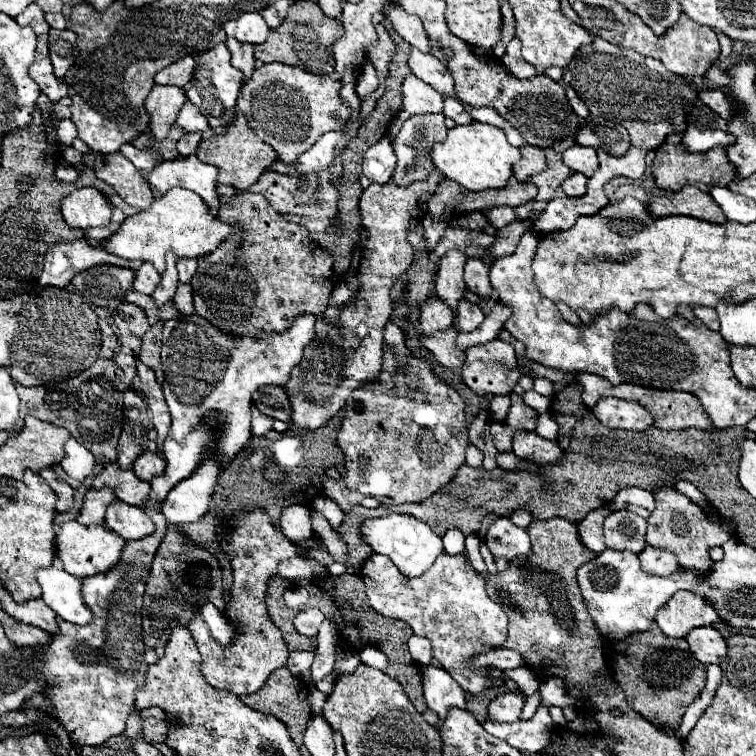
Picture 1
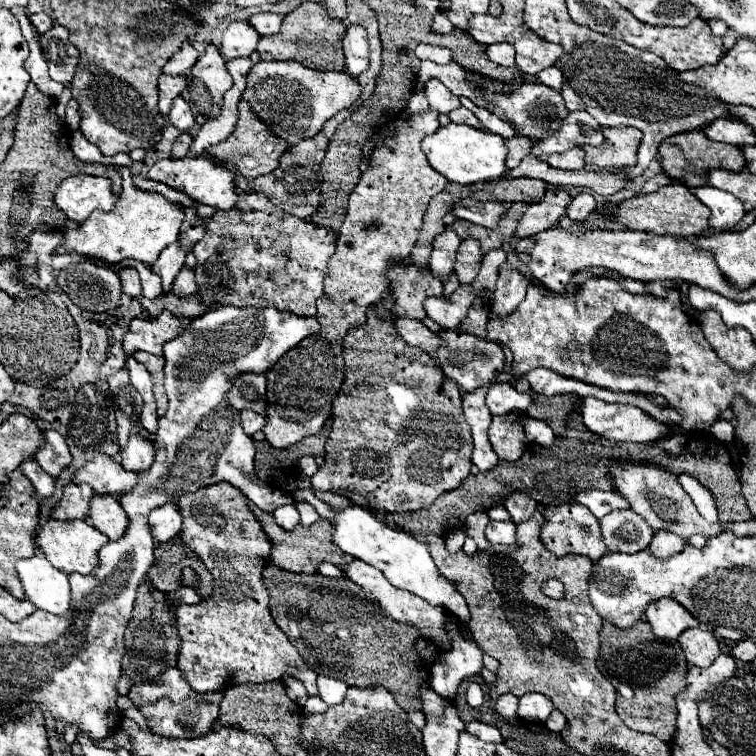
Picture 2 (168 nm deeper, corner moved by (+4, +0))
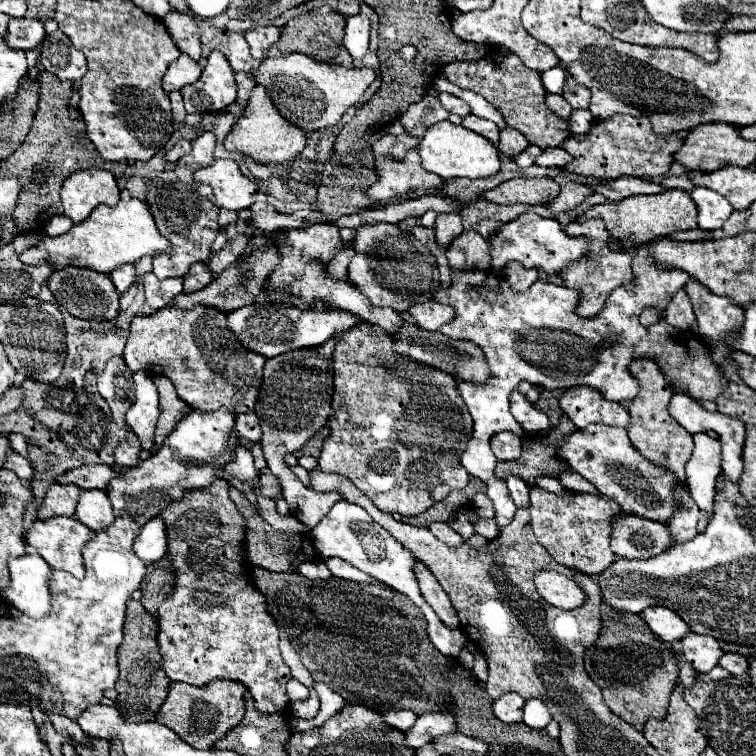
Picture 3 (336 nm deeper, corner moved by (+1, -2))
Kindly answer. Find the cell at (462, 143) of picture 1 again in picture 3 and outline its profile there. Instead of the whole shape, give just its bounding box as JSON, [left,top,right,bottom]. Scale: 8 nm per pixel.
[418,121,500,179]

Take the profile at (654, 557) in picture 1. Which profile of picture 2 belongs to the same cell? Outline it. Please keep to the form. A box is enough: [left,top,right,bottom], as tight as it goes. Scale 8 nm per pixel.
[647,533,687,559]

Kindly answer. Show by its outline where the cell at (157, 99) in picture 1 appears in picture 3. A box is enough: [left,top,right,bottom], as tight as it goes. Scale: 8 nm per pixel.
[164,53,202,93]

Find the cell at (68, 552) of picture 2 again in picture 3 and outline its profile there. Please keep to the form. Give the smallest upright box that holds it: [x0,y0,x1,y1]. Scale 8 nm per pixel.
[24,517,94,579]

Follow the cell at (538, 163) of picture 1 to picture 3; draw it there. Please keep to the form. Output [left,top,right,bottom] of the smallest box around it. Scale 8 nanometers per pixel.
[498,127,528,155]

